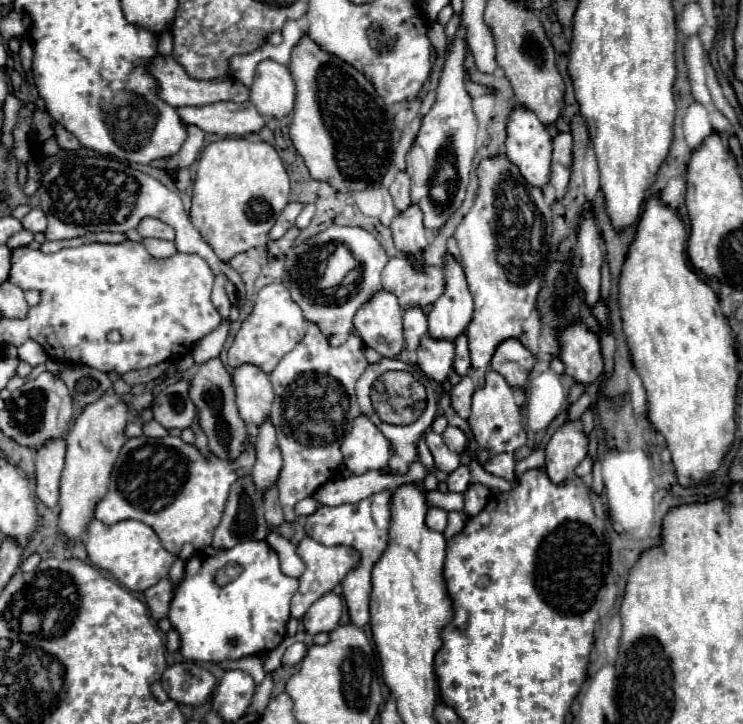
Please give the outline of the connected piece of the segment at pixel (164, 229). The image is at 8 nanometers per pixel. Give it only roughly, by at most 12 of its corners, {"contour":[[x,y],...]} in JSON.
{"contour":[[144,218],[136,228],[142,238],[174,240],[172,226]]}

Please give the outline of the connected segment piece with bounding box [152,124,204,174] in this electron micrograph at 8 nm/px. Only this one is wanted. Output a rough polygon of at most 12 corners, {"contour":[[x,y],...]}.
{"contour":[[190,124],[188,138],[172,158],[152,162],[174,174],[196,160],[204,132]]}

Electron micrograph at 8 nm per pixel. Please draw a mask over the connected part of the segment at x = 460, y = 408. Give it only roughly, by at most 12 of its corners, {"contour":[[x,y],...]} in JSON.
{"contour":[[464,376],[452,388],[452,406],[460,418],[470,416],[476,384]]}

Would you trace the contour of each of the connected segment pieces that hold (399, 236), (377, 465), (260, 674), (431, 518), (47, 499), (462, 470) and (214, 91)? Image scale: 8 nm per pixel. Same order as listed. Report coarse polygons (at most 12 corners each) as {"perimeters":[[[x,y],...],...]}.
{"perimeters":[[[418,204],[398,212],[390,228],[406,254],[428,246]],[[366,416],[342,442],[360,476],[388,466],[390,442]],[[244,658],[234,662],[236,668],[248,672],[256,684],[264,680],[262,660]],[[428,506],[426,524],[432,530],[446,528],[446,512]],[[64,438],[36,448],[36,496],[58,504]],[[464,464],[450,472],[446,480],[450,492],[460,492],[470,484],[470,472]],[[172,56],[150,62],[160,98],[174,108],[246,102],[236,78],[190,78]]]}

